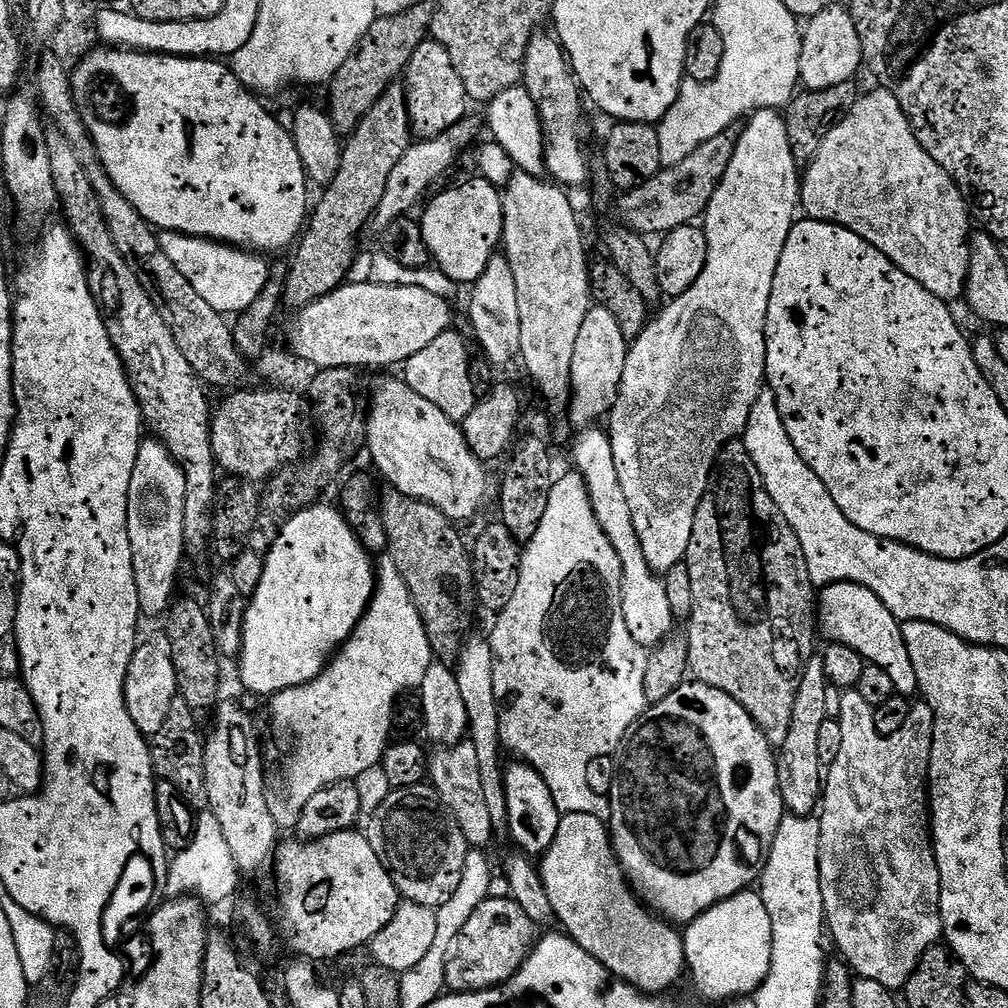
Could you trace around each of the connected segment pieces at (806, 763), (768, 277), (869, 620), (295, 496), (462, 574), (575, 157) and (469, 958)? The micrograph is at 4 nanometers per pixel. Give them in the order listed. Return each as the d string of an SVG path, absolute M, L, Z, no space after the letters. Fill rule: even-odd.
M823 659L809 660L800 676L798 698L794 698L794 714L790 714L790 734L786 734L786 742L778 750L776 769L778 770L778 790L785 809L794 816L812 816L822 803L822 765L818 762L818 738L822 734L822 722L830 718L828 712L828 692L830 685L824 673Z
M771 106L761 107L747 117L745 126L736 136L734 158L730 158L730 166L726 166L726 174L718 182L714 196L710 198L708 208L702 217L702 227L706 234L708 249L706 250L706 266L702 274L698 274L698 282L686 290L686 294L667 301L668 305L655 318L649 319L642 334L631 341L626 354L626 370L622 370L622 382L616 404L612 407L606 420L606 431L612 439L614 466L618 470L618 482L622 486L622 494L630 502L630 514L634 522L634 530L638 534L638 542L642 546L642 554L646 554L646 562L657 574L666 574L674 566L684 563L684 556L690 546L690 534L694 530L694 514L698 514L700 500L706 494L708 483L712 477L712 469L722 449L733 442L739 441L748 428L748 419L752 417L754 406L761 392L766 388L766 314L770 306L770 290L774 286L774 274L778 270L778 258L782 258L782 250L786 246L786 238L792 225L798 219L800 208L800 186L802 172L790 150L790 138L786 135L786 122L783 115Z
M850 581L826 584L818 592L818 628L837 644L850 646L865 662L874 666L882 666L886 675L891 678L897 693L909 698L920 691L918 674L914 674L914 666L910 663L910 650L906 650L906 638L901 621L897 620L886 606L882 606L882 598L874 594L874 590L866 590L866 586L851 584Z
M324 368L315 379L314 386L308 391L307 399L316 403L316 420L320 423L320 432L324 437L320 440L320 449L313 460L305 459L299 466L293 467L289 471L293 472L288 477L284 477L284 474L275 477L274 483L288 491L288 497L284 500L288 510L317 503L321 499L320 491L331 480L341 479L340 467L359 448L361 451L365 447L368 438L370 396L367 391L364 393L364 384L360 381L360 376L361 373L355 368Z
M395 490L378 500L380 517L388 535L387 555L391 556L398 574L410 590L410 598L420 615L426 644L432 647L437 661L455 665L469 635L476 585L473 583L470 548L464 545L457 525L442 510Z
M541 30L532 37L530 46L526 50L524 59L524 78L522 87L534 98L534 106L540 115L540 123L544 125L544 167L547 175L557 185L565 189L580 188L587 185L590 180L590 168L588 172L588 148L584 145L584 104L582 89L575 76L572 75L572 66L564 55L564 47L555 35Z
M512 899L508 900L483 900L474 910L470 922L462 926L459 936L452 944L452 951L448 953L448 979L447 987L453 993L462 992L485 992L488 988L497 988L505 984L509 978L520 971L520 966L528 961L528 955L532 953L533 947L538 939L537 925L526 918L522 906L518 906Z

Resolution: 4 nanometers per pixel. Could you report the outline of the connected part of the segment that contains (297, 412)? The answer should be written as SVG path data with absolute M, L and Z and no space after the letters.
M236 390L221 408L215 409L212 417L212 453L216 456L217 465L224 468L229 477L237 480L261 482L269 476L275 477L281 471L280 464L292 466L301 459L300 447L308 436L308 420L304 417L303 395L296 392L269 390L270 392L240 392Z

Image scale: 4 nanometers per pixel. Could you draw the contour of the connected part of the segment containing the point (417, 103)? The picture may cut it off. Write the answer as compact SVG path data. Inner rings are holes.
M424 40L422 46L414 50L414 58L410 58L404 70L402 83L408 94L412 134L417 141L438 138L450 130L450 126L469 115L470 101L466 86L462 86L462 78L458 78L458 70L454 70L454 62L450 62L450 50L436 40Z

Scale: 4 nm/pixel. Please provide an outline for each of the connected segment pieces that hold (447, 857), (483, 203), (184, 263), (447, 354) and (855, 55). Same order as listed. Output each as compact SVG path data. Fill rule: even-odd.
M416 784L412 788L397 788L387 793L389 796L376 808L372 821L366 827L366 835L370 846L374 846L374 854L378 854L378 862L386 866L390 878L401 897L409 904L437 909L450 898L454 898L454 890L458 890L458 882L462 882L462 870L466 866L470 846L458 826L458 822L448 813L448 807L442 803L435 788Z
M471 178L464 184L448 186L445 192L433 195L427 201L428 209L419 217L420 229L426 238L435 267L443 271L450 279L461 286L471 286L486 270L490 258L497 255L504 239L504 202L501 189L483 178Z
M181 232L163 233L160 245L174 266L214 306L214 310L225 314L245 312L262 294L270 279L270 264L263 255L251 250L238 248L230 244L222 244L219 240L204 240L201 236L184 236Z
M456 330L443 332L426 350L418 350L414 358L403 365L402 379L410 385L415 392L422 394L426 402L434 402L446 418L462 422L474 410L477 404L470 380L470 366L473 357L468 354L468 344L456 333Z
M834 2L803 25L800 37L800 84L807 91L817 92L855 81L856 71L863 64L862 42L847 7L839 8L839 3Z

